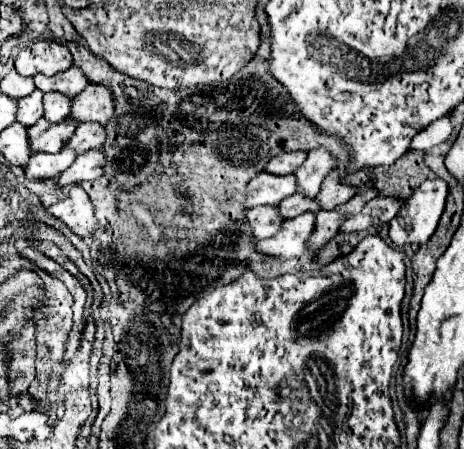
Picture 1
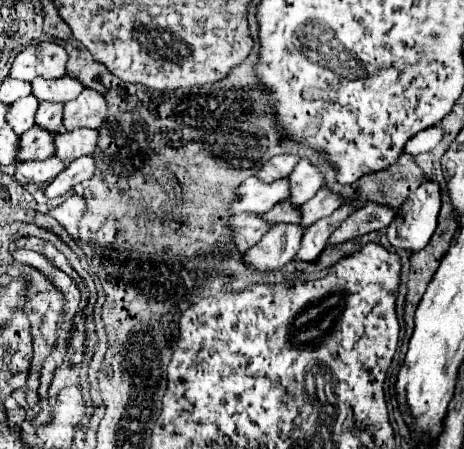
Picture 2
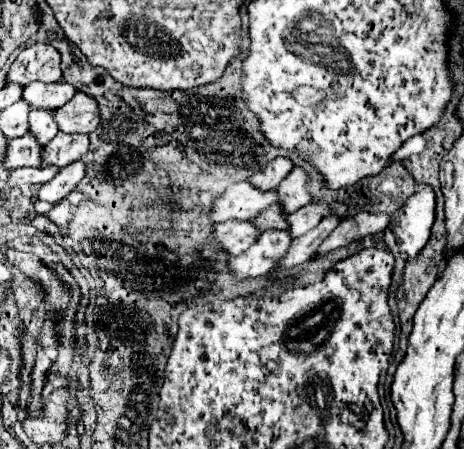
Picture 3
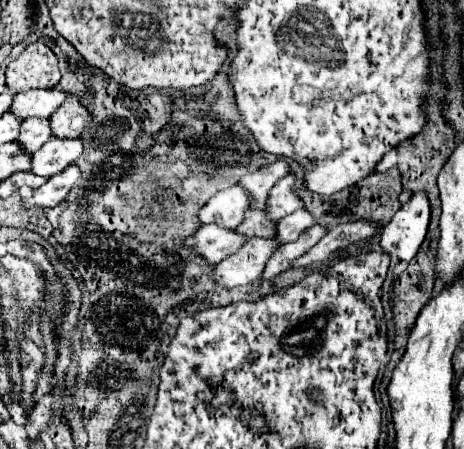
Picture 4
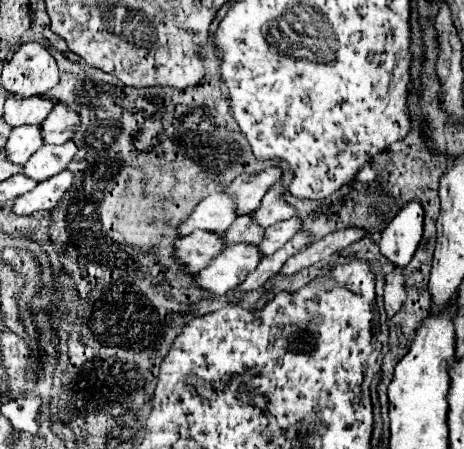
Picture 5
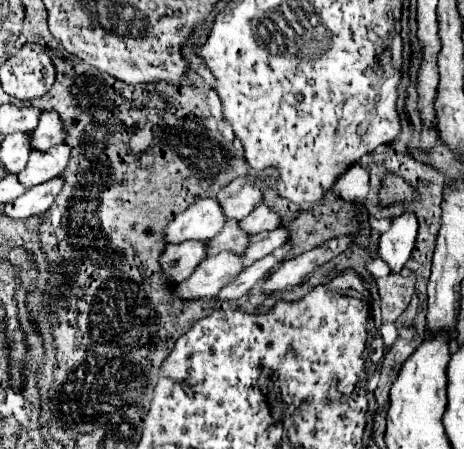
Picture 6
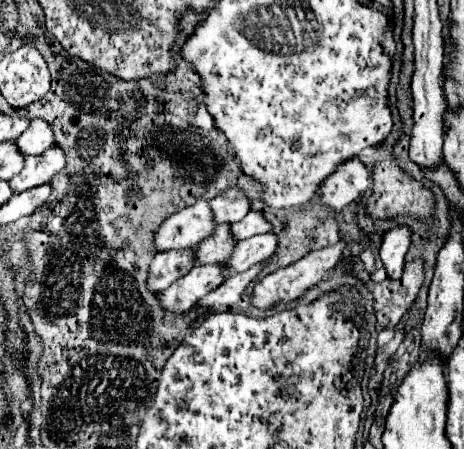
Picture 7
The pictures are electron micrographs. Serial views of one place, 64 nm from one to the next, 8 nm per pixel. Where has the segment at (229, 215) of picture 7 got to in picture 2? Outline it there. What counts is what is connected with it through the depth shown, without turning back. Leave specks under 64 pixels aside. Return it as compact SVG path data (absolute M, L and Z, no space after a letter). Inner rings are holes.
M294 154L274 156L260 168L260 172L256 176L264 182L274 182L274 180L280 180L280 178L288 178L290 172L294 170L294 166L298 164L298 160L300 158L294 156Z

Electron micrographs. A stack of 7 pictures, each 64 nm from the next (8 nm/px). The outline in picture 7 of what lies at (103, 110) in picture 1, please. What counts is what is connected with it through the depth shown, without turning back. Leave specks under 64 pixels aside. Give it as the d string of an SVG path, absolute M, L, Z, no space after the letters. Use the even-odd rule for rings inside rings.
M32 120L32 124L16 138L16 148L20 148L24 156L40 156L50 146L54 146L54 132L44 120Z

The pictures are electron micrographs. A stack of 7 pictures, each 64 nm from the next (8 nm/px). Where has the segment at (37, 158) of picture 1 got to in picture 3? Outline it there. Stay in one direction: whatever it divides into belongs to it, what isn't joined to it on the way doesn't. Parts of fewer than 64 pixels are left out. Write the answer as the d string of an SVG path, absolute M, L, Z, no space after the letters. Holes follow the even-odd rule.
M18 168L18 170L12 170L10 176L8 176L8 186L10 188L16 188L16 186L22 186L22 184L46 184L48 180L52 180L54 176L58 174L58 168Z

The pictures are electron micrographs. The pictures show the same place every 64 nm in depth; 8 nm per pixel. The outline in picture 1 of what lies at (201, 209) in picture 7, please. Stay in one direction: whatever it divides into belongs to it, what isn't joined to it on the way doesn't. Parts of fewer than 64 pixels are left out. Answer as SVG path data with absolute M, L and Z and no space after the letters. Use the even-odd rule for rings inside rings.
M260 172L246 186L246 202L244 208L254 206L276 206L286 196L296 192L296 176L274 176L268 172Z

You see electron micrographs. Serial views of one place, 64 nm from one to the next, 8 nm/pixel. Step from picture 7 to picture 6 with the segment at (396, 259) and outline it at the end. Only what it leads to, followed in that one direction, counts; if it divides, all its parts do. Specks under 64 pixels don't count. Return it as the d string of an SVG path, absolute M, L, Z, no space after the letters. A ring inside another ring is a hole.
M402 214L392 226L380 236L378 254L390 266L392 274L398 274L412 254L418 234L418 222L414 214Z

